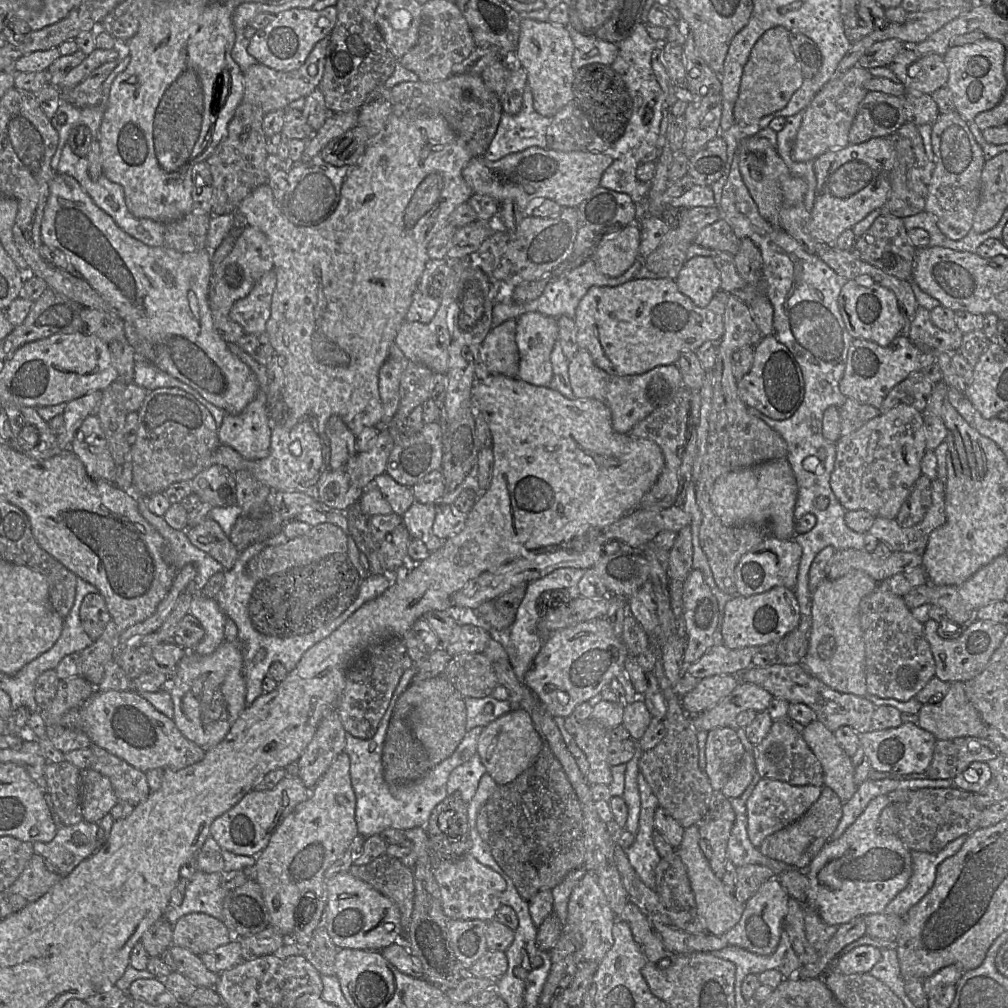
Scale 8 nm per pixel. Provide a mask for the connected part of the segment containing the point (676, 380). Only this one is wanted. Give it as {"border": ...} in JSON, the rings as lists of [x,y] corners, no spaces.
{"border":[[[579,350],[569,361],[568,367],[570,384],[575,397],[596,399],[609,407],[613,429],[621,434],[629,434],[636,424],[665,405],[679,389],[684,387],[676,364],[658,366],[639,375],[613,376],[599,368],[588,352]]]}

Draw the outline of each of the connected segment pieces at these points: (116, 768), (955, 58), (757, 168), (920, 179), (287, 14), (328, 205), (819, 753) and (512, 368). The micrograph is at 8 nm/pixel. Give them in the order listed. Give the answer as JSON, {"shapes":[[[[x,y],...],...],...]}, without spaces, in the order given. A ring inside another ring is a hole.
{"shapes":[[[[96,744],[90,748],[94,754],[91,768],[110,780],[118,801],[135,807],[148,798],[151,790],[144,772]]],[[[984,38],[974,43],[950,47],[943,56],[948,69],[946,87],[955,111],[966,122],[973,122],[979,113],[994,108],[1003,98],[1007,90],[1005,55],[1006,47],[1001,42]]],[[[751,136],[738,146],[739,170],[760,215],[774,228],[780,228],[779,213],[783,207],[804,202],[807,183],[791,173],[777,150],[766,138]]],[[[906,122],[888,138],[895,148],[895,162],[889,175],[890,193],[880,208],[880,213],[885,217],[906,218],[925,210],[934,162],[928,158],[923,139],[915,124]]],[[[335,6],[315,11],[310,8],[293,8],[275,15],[263,29],[257,30],[249,40],[247,52],[260,64],[277,71],[292,71],[300,68],[315,44],[330,35],[337,20]]],[[[316,155],[307,163],[293,164],[288,171],[288,188],[279,203],[281,212],[288,221],[297,226],[314,227],[322,224],[337,208],[342,184],[355,168],[356,165],[333,166],[320,155]]],[[[819,720],[800,728],[805,741],[822,766],[824,786],[831,788],[845,803],[858,787],[851,757],[846,754],[834,732]]],[[[517,320],[493,328],[480,348],[479,357],[490,375],[517,378],[520,355],[516,343]]]]}

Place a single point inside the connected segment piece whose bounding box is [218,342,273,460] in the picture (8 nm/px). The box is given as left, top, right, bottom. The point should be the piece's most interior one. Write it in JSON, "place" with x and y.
{"place":[249,432]}

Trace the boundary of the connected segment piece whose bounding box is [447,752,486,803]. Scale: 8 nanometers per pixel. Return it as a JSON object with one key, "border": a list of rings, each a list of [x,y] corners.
{"border":[[[477,752],[464,764],[456,767],[449,775],[447,793],[459,791],[464,802],[469,803],[475,795],[479,781],[486,773]]]}

